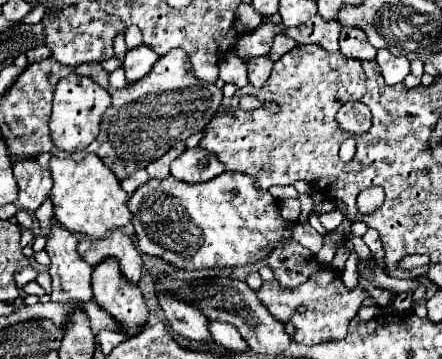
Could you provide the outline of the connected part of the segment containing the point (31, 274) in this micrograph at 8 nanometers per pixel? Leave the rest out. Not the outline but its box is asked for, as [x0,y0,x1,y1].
[16,267,36,287]

